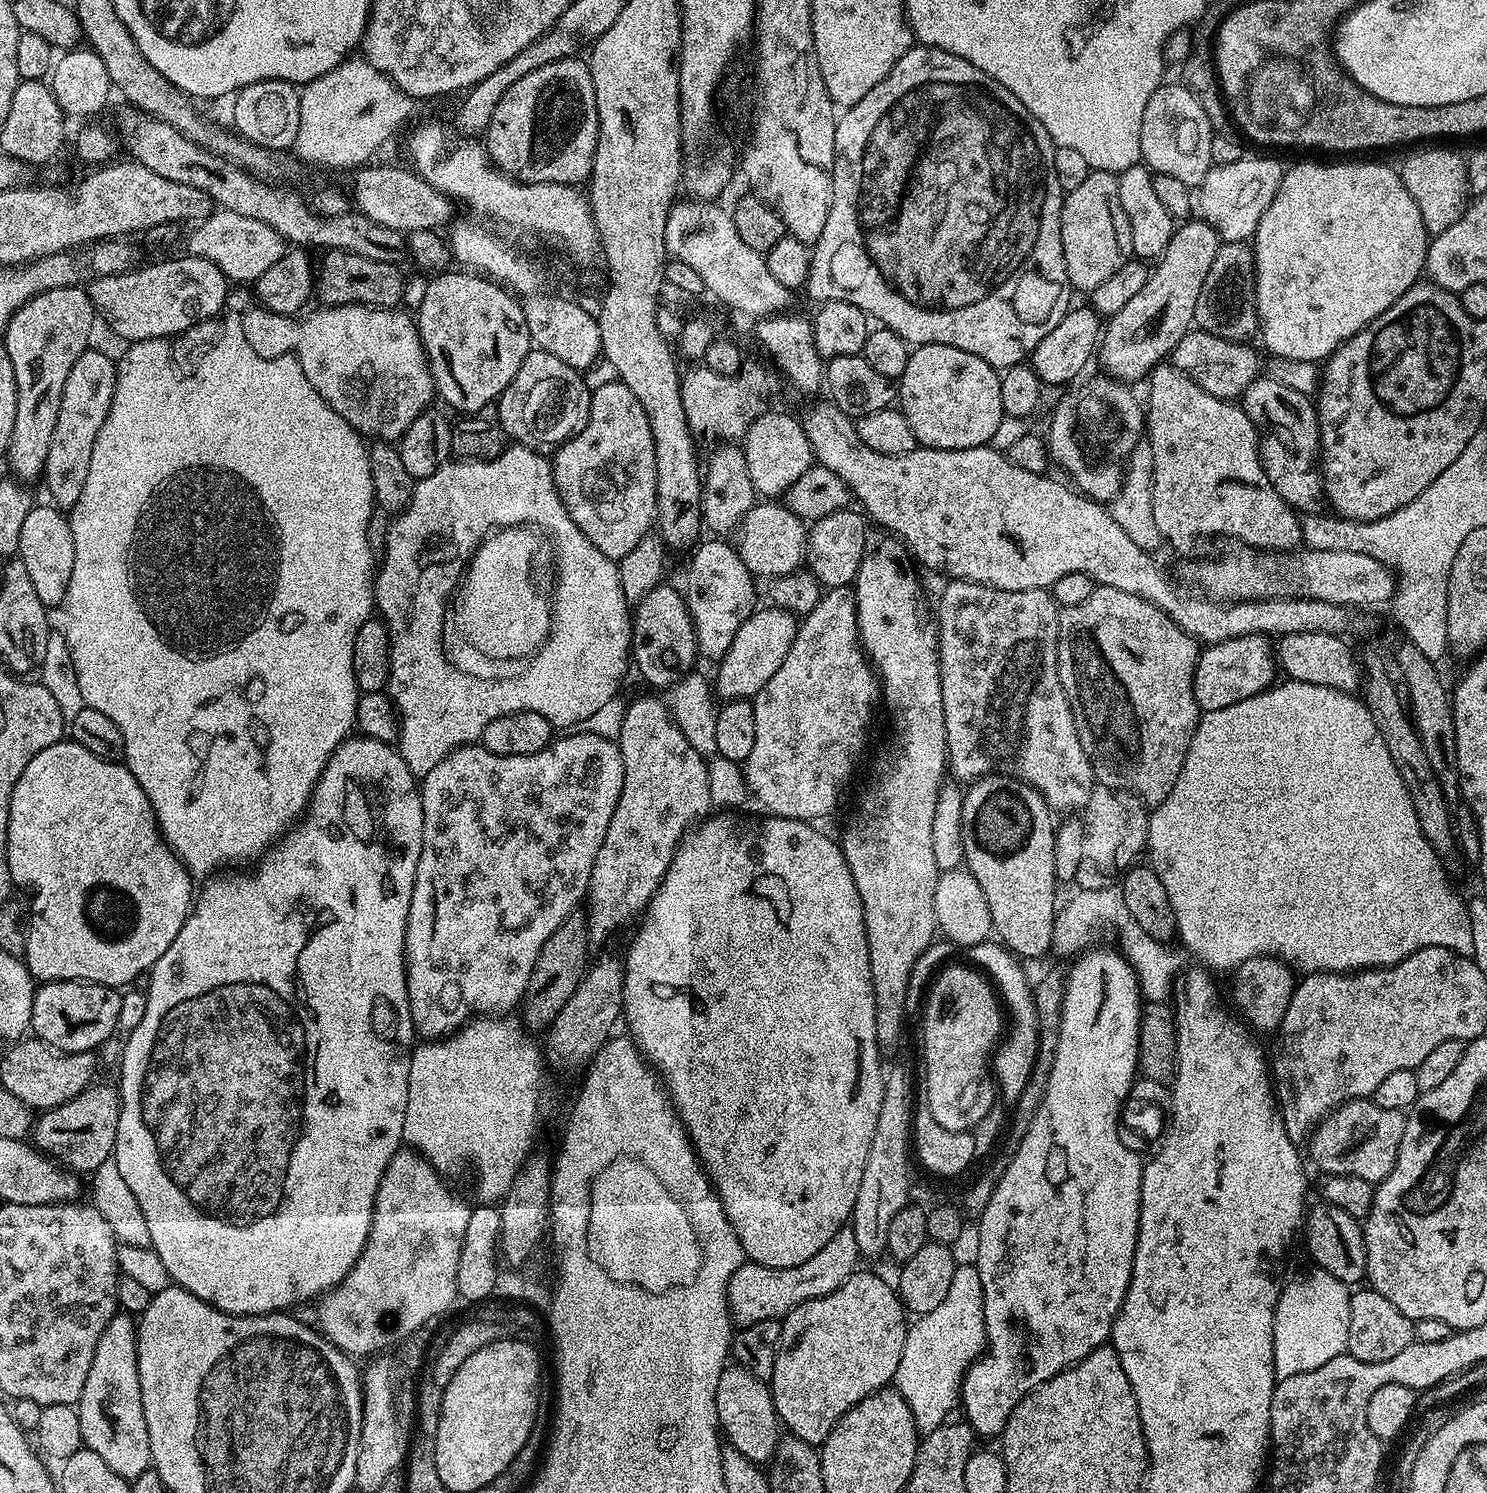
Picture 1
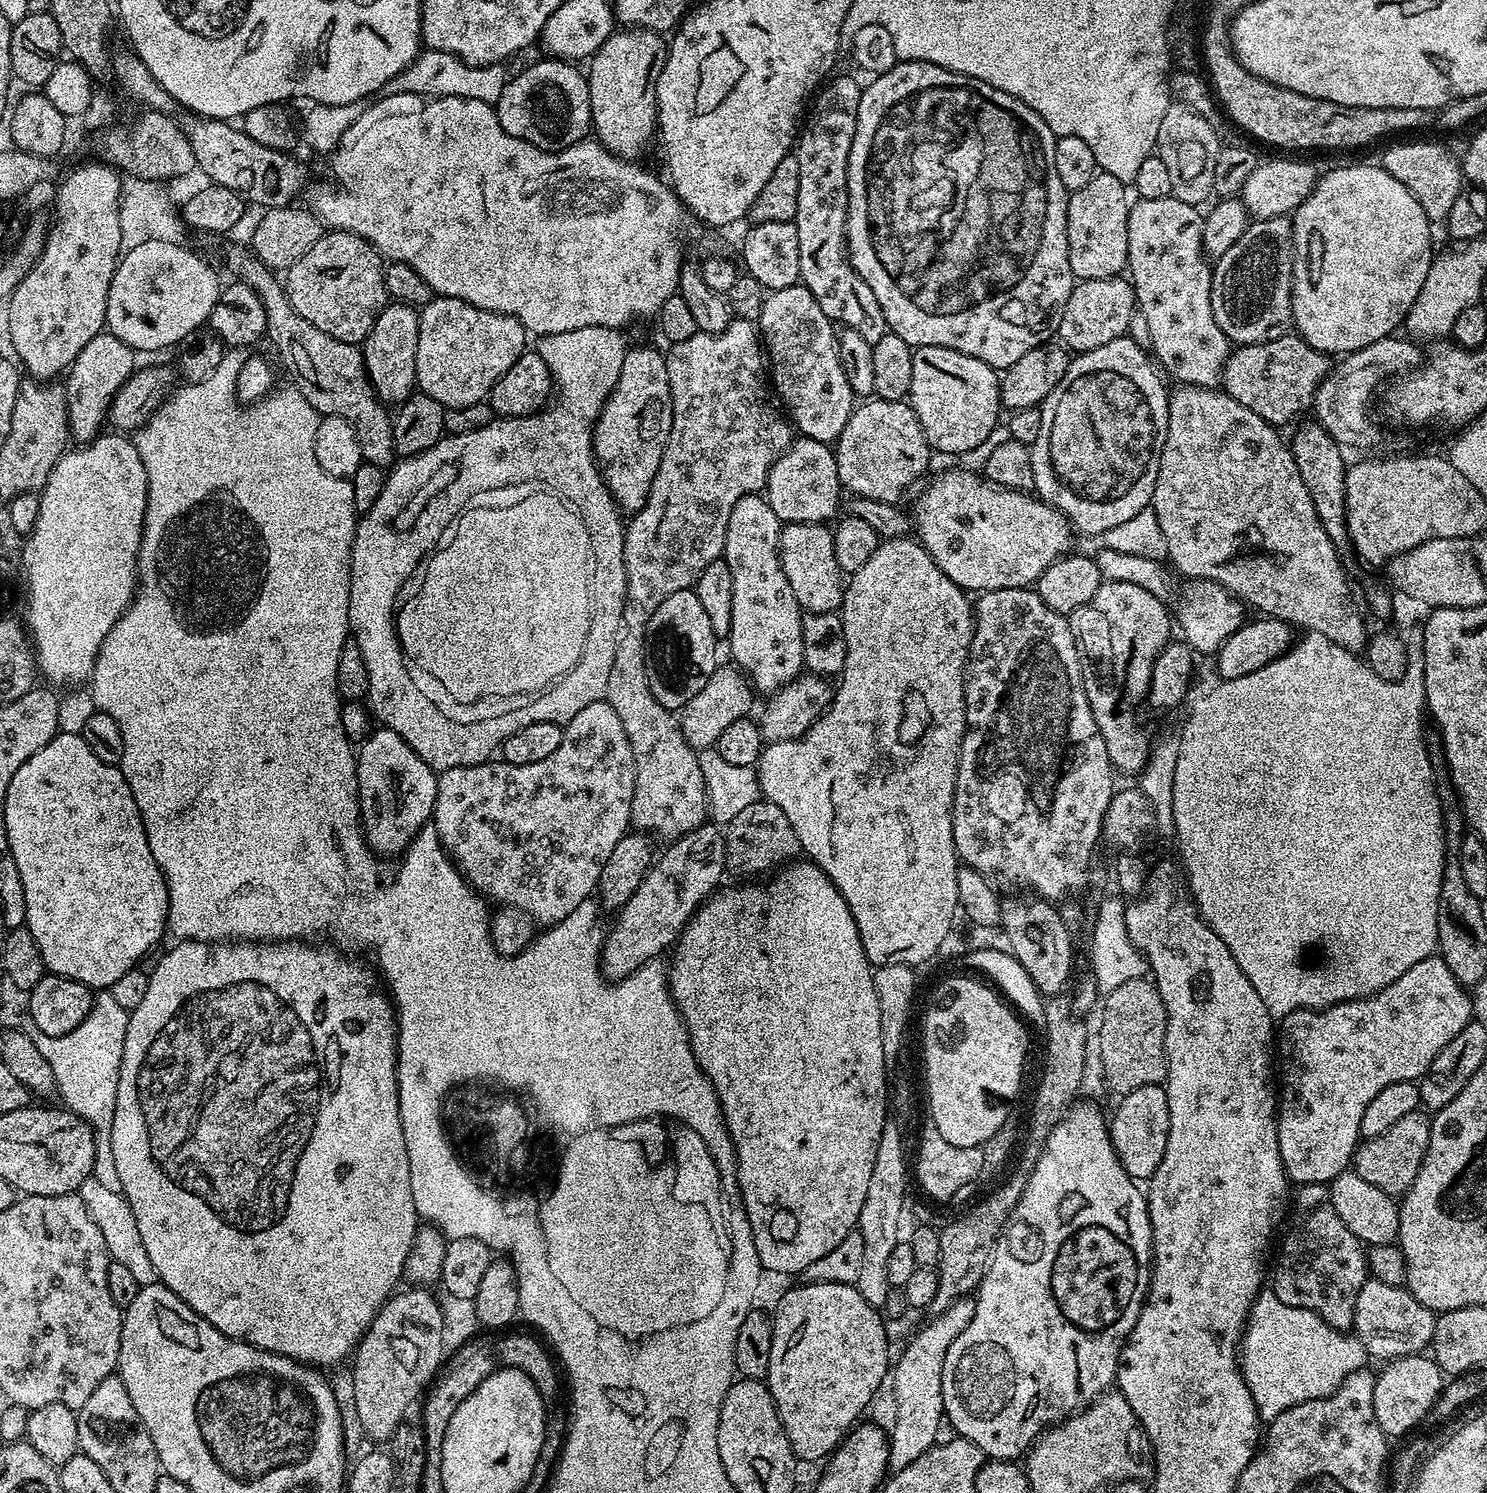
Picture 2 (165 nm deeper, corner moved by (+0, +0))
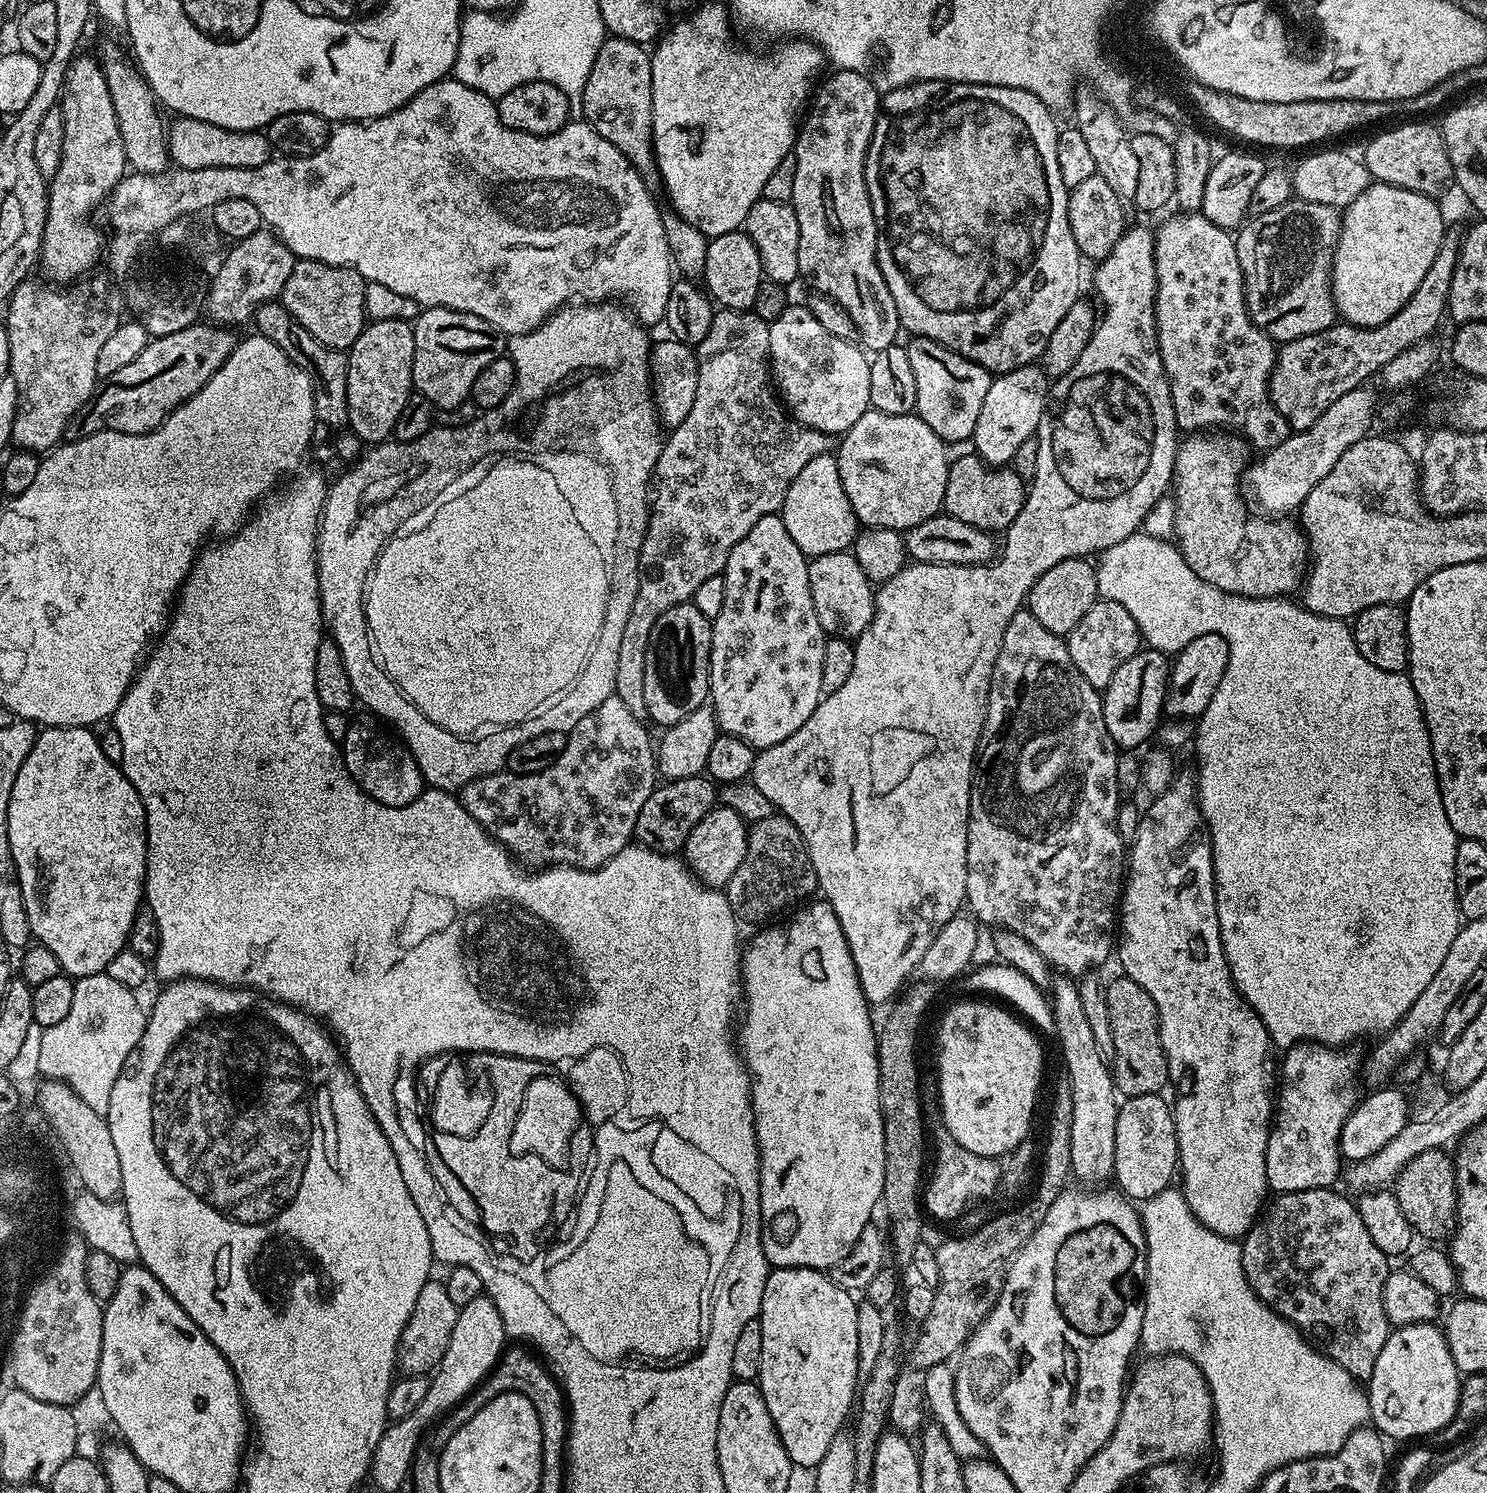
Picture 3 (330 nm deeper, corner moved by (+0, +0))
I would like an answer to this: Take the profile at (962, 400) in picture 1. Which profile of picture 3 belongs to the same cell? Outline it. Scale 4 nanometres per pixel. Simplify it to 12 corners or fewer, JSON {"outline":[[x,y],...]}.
{"outline":[[925,336],[906,347],[915,415],[971,439],[994,376]]}

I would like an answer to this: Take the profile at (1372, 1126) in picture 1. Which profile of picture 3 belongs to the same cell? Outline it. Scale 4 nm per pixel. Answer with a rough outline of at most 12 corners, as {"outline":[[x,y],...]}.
{"outline":[[1445,1149],[1406,1162],[1394,1191],[1417,1237],[1456,1226],[1456,1165]]}

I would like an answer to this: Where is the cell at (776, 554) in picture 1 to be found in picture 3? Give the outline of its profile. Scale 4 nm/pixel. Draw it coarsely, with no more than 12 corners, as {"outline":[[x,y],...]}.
{"outline":[[851,551],[808,562],[814,614],[855,641],[876,594]]}

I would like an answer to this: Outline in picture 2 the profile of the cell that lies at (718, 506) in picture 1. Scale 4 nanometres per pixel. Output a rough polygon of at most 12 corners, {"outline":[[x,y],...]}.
{"outline":[[738,498],[724,565],[734,578],[731,663],[757,693],[805,671],[782,522]]}

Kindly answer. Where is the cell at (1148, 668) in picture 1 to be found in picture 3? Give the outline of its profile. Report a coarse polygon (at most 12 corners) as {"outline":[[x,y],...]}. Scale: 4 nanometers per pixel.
{"outline":[[1097,599],[1068,633],[1074,666],[1097,690],[1141,651],[1126,606]]}

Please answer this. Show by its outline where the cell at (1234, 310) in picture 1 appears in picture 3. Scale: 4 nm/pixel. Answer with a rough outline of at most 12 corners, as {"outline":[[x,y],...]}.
{"outline":[[1293,198],[1235,233],[1274,342],[1337,323],[1341,209]]}

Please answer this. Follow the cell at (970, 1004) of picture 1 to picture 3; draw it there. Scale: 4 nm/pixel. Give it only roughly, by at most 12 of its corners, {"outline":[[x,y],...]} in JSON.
{"outline":[[984,998],[945,1010],[942,1122],[1001,1158],[1029,1139],[1041,1037]]}

